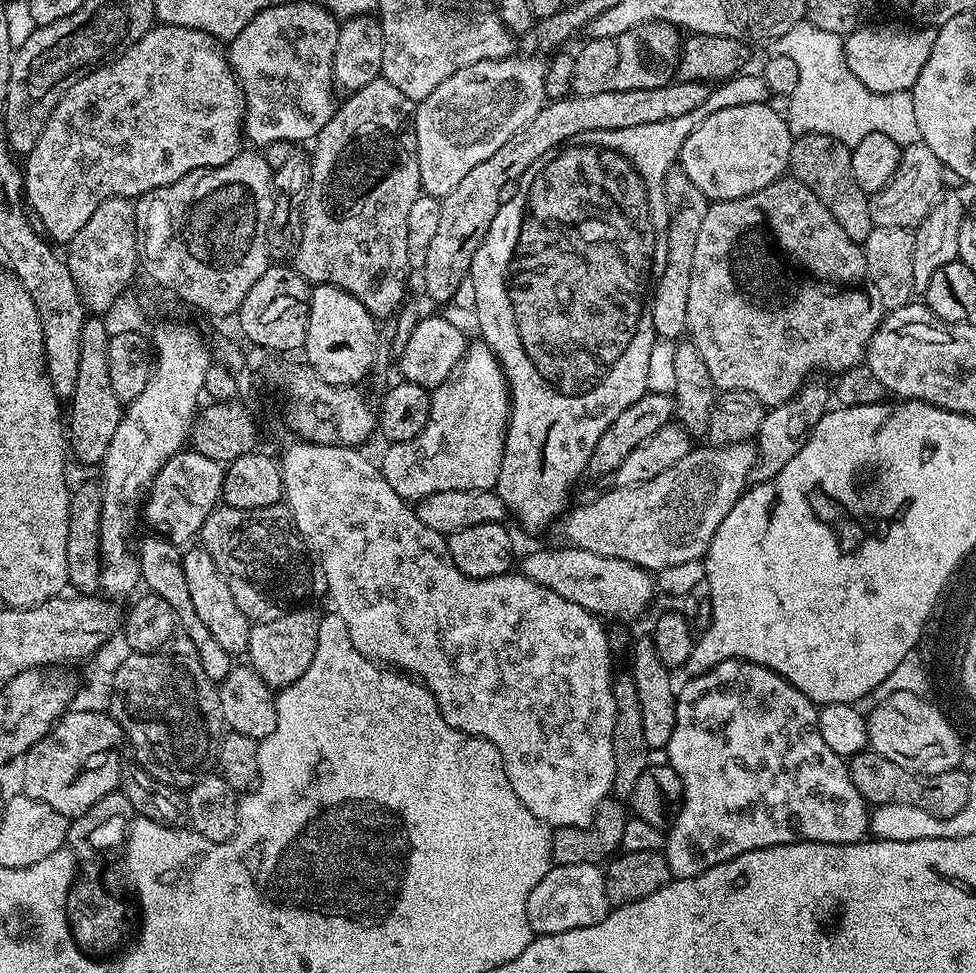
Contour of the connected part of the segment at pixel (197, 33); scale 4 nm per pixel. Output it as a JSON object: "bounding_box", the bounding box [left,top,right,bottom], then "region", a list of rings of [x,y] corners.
{"bounding_box":[23,23,244,242],"region":[[[157,23],[146,34],[142,34],[138,42],[125,48],[111,62],[97,68],[86,78],[74,82],[74,86],[66,90],[66,94],[60,99],[58,106],[54,106],[50,118],[44,123],[42,134],[38,134],[38,142],[34,142],[34,146],[27,152],[25,160],[28,161],[23,161],[24,199],[35,223],[42,229],[43,235],[52,242],[57,242],[56,240],[67,242],[74,238],[74,234],[78,234],[78,230],[82,230],[82,226],[86,226],[90,214],[94,214],[94,210],[98,210],[98,206],[104,200],[115,196],[139,198],[150,190],[161,188],[170,182],[178,182],[178,178],[182,178],[188,172],[199,168],[217,168],[230,163],[242,151],[240,140],[242,141],[243,131],[244,95],[240,84],[236,81],[236,75],[232,72],[232,67],[228,65],[228,58],[221,41],[215,40],[203,30]]]}

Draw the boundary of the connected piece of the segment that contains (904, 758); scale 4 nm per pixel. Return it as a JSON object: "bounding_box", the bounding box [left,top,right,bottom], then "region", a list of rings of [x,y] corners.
{"bounding_box":[867,694,960,776],"region":[[[890,694],[890,698],[886,698],[886,702],[877,704],[871,709],[872,716],[870,712],[867,717],[868,742],[871,751],[882,754],[882,758],[890,758],[890,762],[898,762],[898,766],[918,774],[929,776],[953,771],[959,765],[956,763],[960,760],[960,736],[957,729],[954,728],[948,732],[948,724],[944,724],[944,720],[940,720],[940,716],[936,716],[936,712],[932,712],[932,708],[928,708],[928,704],[920,704],[920,698],[916,700],[917,697],[918,694],[912,696]]]}

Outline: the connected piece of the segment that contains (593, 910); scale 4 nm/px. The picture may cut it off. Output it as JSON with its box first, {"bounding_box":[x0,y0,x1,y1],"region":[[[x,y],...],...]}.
{"bounding_box":[526,863,609,936],"region":[[[588,863],[553,865],[541,882],[535,884],[526,904],[527,921],[532,932],[539,936],[596,925],[609,911],[604,872],[597,865]]]}

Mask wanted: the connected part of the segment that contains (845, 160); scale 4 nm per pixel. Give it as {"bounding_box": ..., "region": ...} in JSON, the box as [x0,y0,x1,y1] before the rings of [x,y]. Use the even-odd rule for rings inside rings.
{"bounding_box":[788,134,874,242],"region":[[[806,134],[793,139],[788,166],[791,175],[801,180],[810,190],[814,190],[822,206],[826,206],[826,210],[834,214],[838,226],[846,230],[846,238],[862,242],[874,225],[870,218],[869,193],[864,192],[858,182],[854,182],[854,174],[850,170],[851,161],[852,148],[849,145],[826,134]]]}

